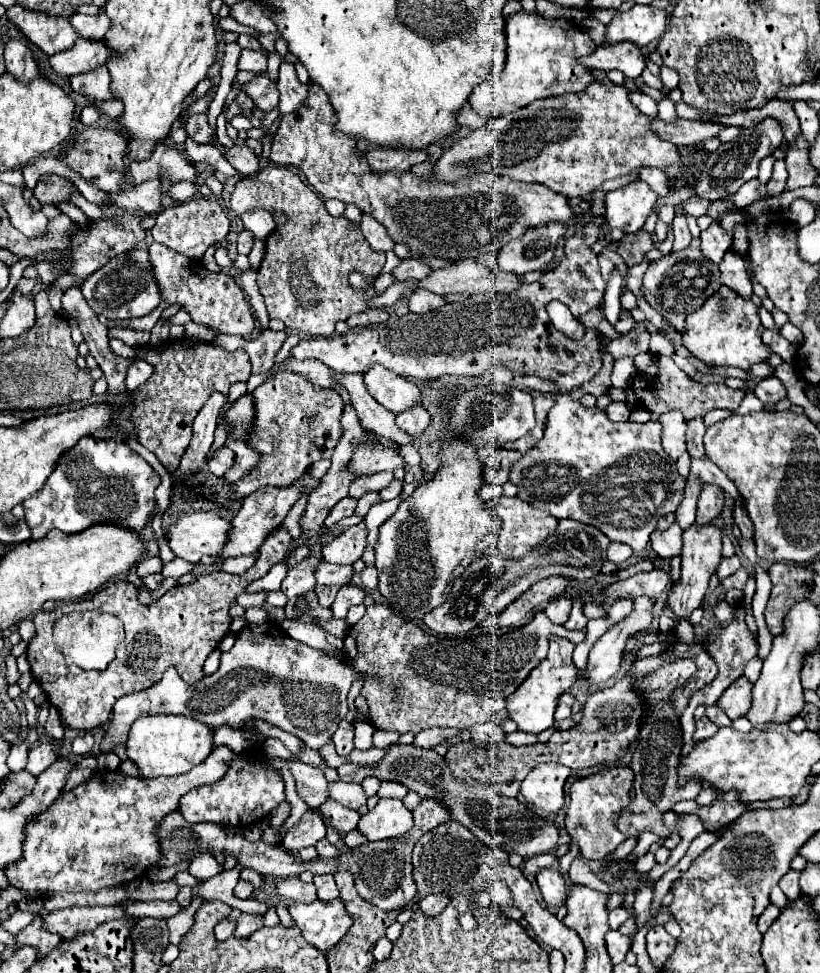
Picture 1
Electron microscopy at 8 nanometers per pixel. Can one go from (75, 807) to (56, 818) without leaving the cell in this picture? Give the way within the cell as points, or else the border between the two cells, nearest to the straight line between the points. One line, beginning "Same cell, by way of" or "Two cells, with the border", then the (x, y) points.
Same cell, by way of (64, 808)

